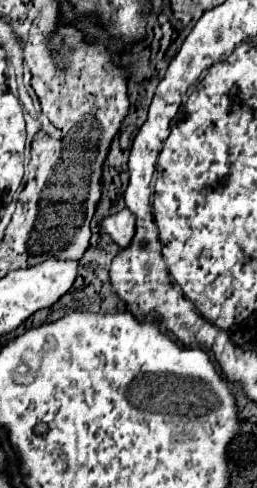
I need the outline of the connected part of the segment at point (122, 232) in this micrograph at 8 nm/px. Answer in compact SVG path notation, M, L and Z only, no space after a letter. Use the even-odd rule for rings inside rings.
M128 208L116 212L116 214L110 214L110 216L104 216L100 220L100 228L120 246L128 246L130 240L132 240L132 232L134 232L134 216L132 212L128 212Z

